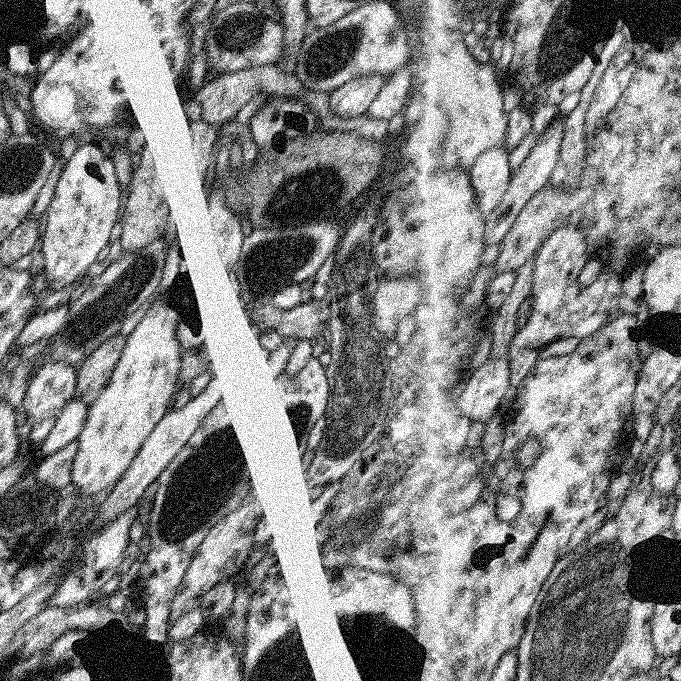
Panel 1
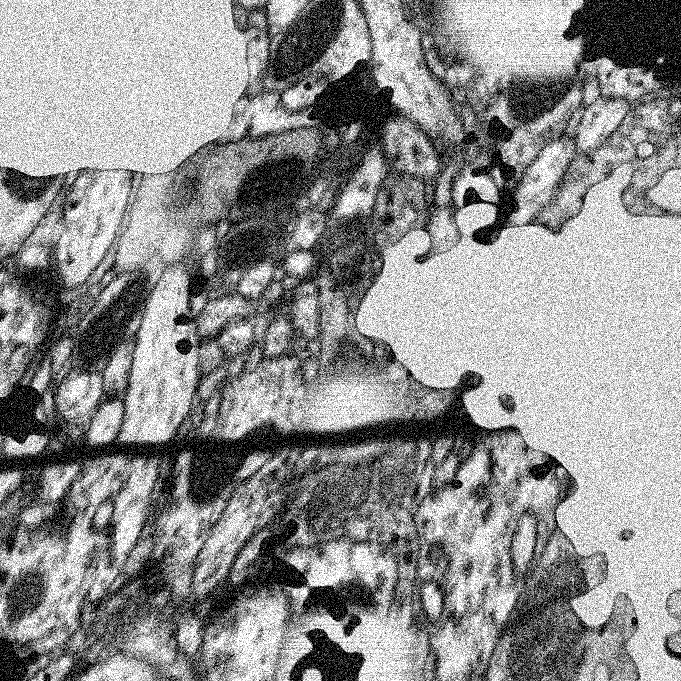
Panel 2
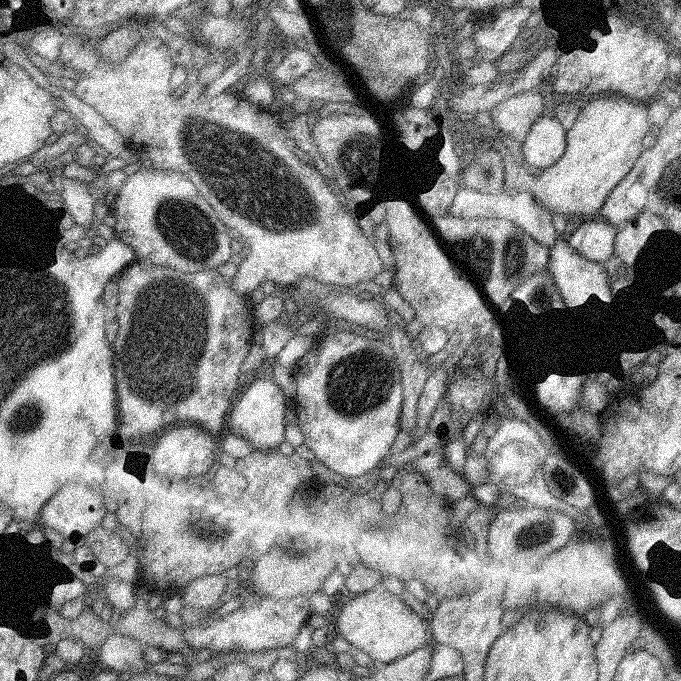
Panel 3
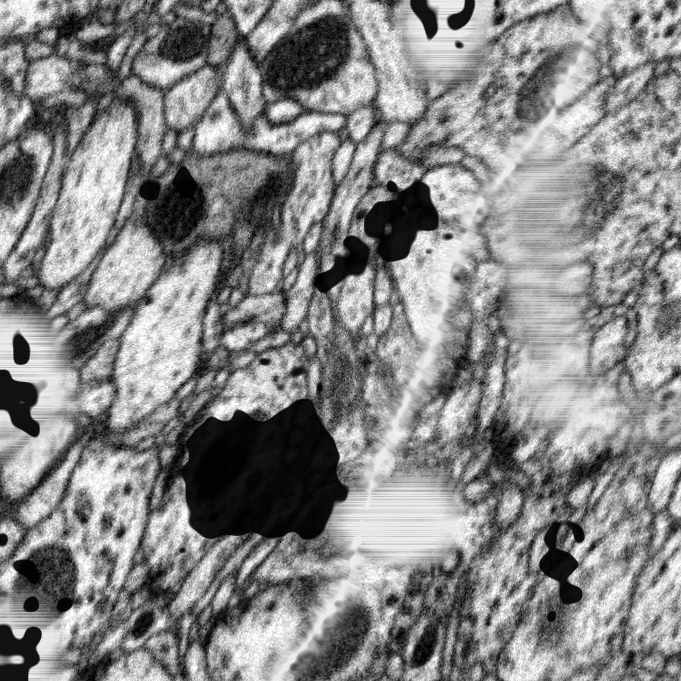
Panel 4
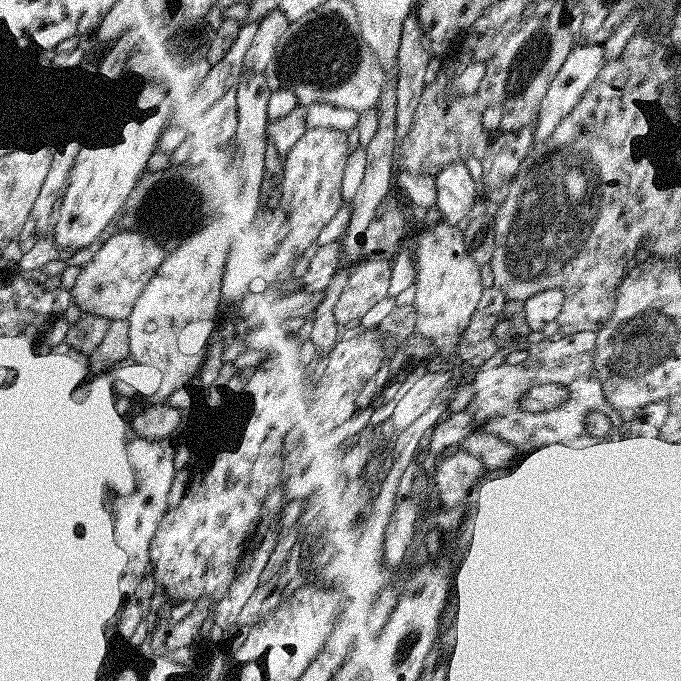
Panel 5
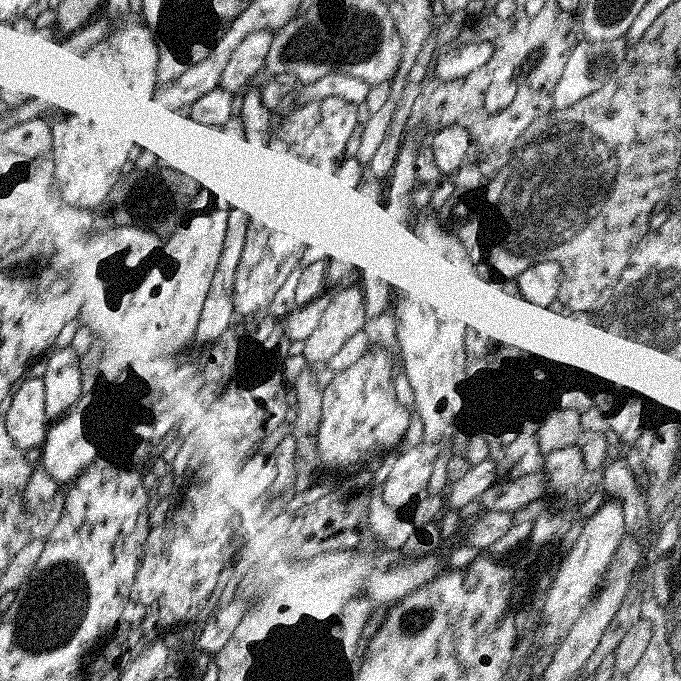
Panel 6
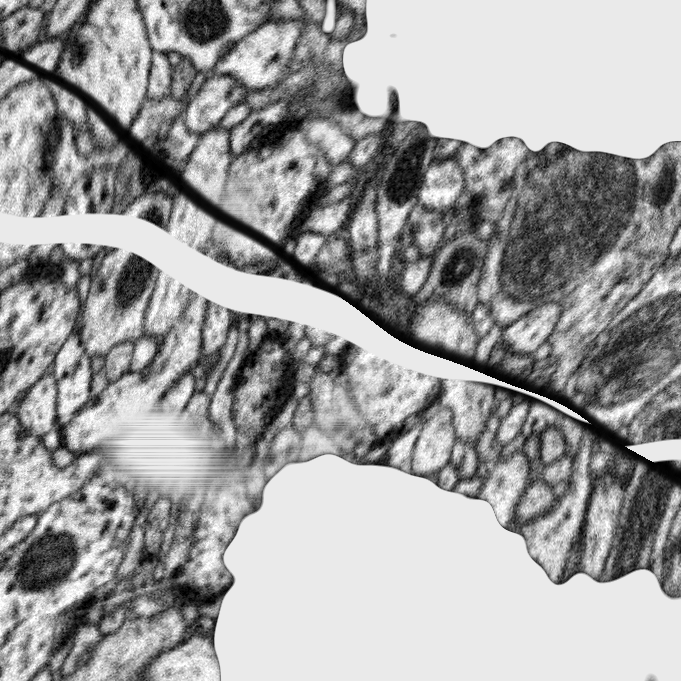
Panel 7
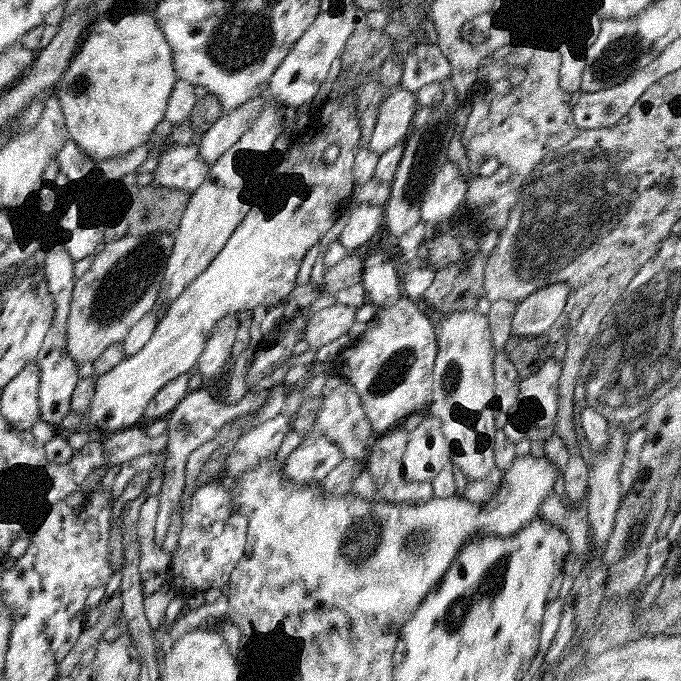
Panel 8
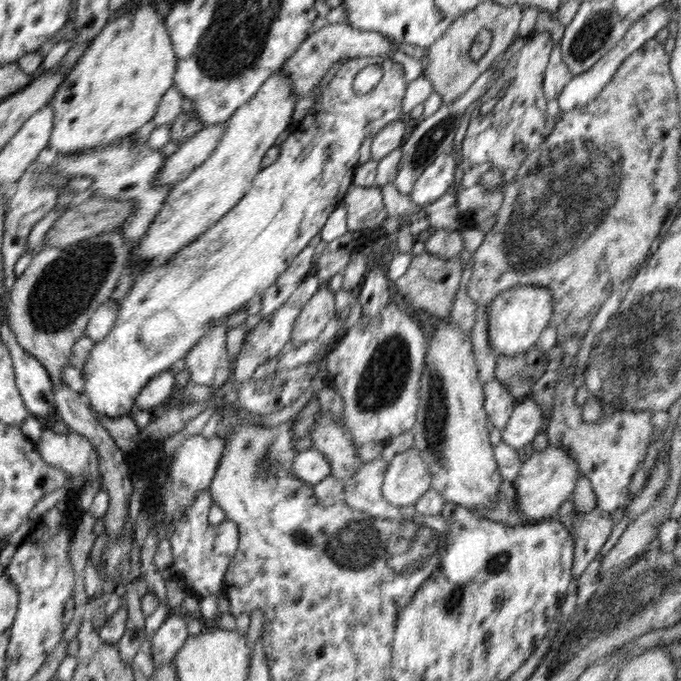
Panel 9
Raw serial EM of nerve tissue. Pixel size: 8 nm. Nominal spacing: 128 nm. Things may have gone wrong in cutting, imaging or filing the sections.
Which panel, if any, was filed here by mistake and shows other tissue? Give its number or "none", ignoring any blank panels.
3

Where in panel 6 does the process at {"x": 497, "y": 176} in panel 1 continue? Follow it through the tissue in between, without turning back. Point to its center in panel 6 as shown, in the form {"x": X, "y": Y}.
{"x": 450, "y": 146}

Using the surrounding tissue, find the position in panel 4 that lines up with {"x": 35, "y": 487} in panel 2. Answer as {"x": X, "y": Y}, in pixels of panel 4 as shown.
{"x": 38, "y": 501}

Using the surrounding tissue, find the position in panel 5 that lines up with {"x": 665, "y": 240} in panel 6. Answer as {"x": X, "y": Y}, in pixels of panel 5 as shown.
{"x": 656, "y": 271}

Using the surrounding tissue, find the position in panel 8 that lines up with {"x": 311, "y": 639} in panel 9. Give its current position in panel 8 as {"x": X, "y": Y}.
{"x": 312, "y": 641}

